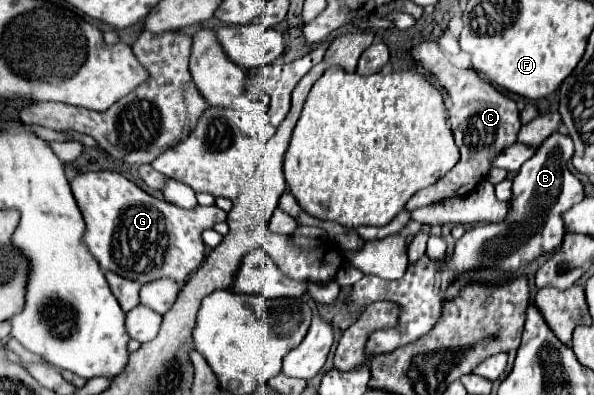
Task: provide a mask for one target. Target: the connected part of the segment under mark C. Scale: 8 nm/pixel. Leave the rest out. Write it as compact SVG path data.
M434 41L420 43L418 47L414 47L410 51L410 55L414 57L414 61L422 63L424 69L434 73L438 77L440 85L448 91L448 95L452 99L448 123L454 131L454 139L456 139L456 145L458 145L462 157L456 163L456 167L452 171L448 171L440 181L436 181L434 185L412 195L410 201L406 203L408 211L418 209L418 207L426 207L426 205L442 201L442 199L454 199L454 197L464 197L464 195L472 193L474 187L488 177L488 171L490 171L496 155L502 149L506 149L508 145L516 143L516 135L522 127L516 103L510 97L500 95L490 83L480 79L476 71L454 67L448 61L448 57L444 55L444 51Z

